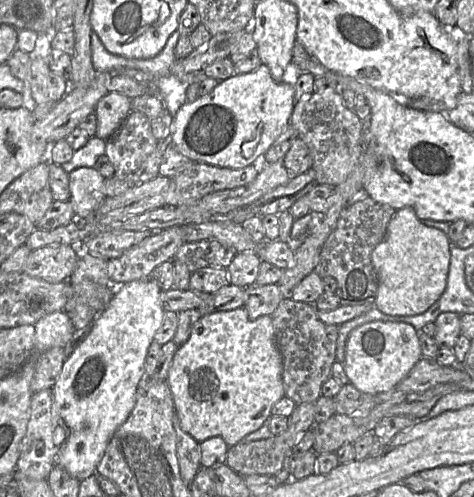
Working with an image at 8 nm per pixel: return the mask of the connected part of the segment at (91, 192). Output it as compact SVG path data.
M80 167L69 173L69 202L76 219L89 217L106 199L105 180L94 167Z

